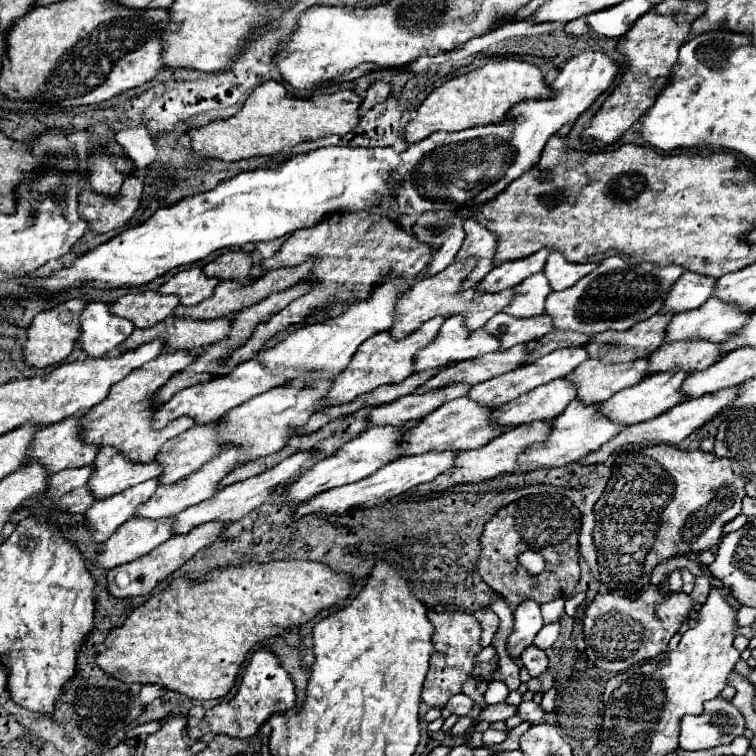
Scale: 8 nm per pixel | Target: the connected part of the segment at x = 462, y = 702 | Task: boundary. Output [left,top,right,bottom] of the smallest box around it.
[446,694,474,716]

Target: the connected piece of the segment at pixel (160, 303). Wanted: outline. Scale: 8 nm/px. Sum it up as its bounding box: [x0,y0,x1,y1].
[114,292,180,328]

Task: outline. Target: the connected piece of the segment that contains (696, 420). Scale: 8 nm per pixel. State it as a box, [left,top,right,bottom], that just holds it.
[582,386,738,464]

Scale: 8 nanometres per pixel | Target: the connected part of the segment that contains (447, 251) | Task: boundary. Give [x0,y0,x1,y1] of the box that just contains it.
[412,210,466,274]

